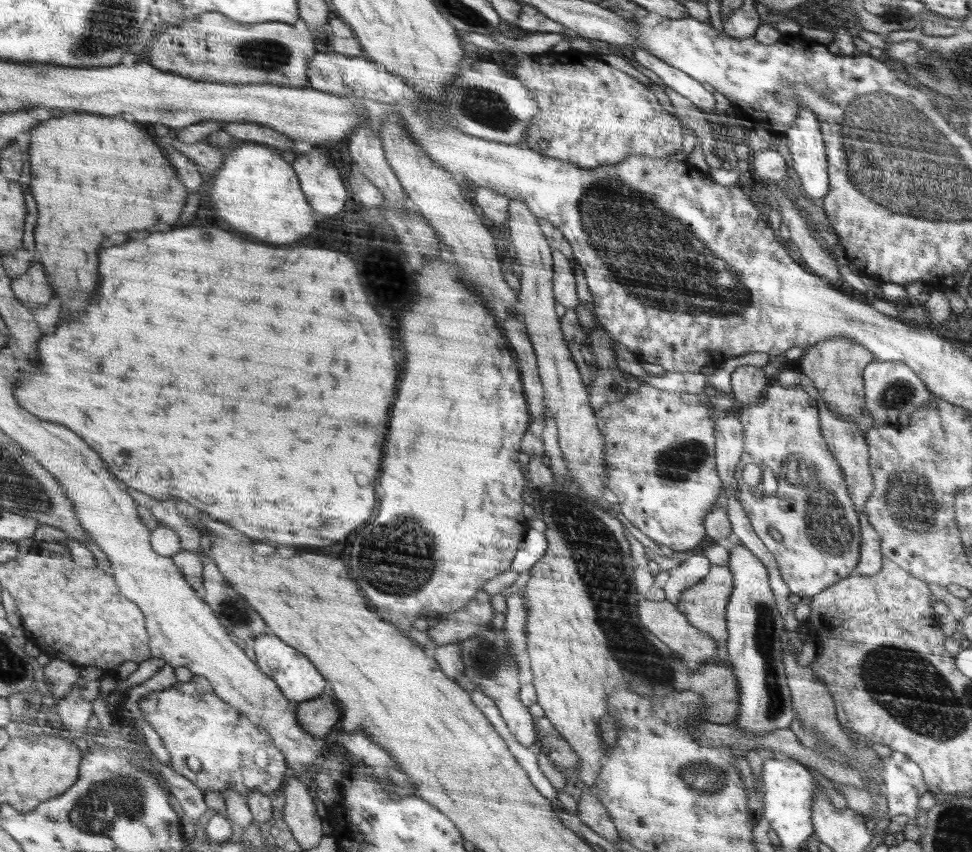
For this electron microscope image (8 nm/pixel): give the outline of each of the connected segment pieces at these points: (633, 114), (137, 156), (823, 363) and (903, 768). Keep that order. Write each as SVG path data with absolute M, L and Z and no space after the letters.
M560 53L529 55L523 61L516 61L508 69L518 77L532 94L536 94L539 113L529 122L526 146L550 158L575 163L579 167L594 168L613 165L639 154L656 158L670 156L682 148L682 124L677 116L664 112L654 93L632 76L594 60L594 56L564 56Z
M92 113L64 114L32 129L29 156L34 182L34 196L40 204L40 226L36 230L37 247L46 276L52 280L56 296L62 300L60 318L76 316L84 310L98 284L98 256L100 244L116 232L144 230L156 222L174 224L188 198L188 189L176 176L174 168L162 156L160 148L140 128L128 124L121 117Z
M828 338L827 341L807 348L795 366L814 382L818 394L830 410L843 419L874 429L876 424L874 417L870 415L870 410L867 409L863 382L863 370L870 364L870 360L872 360L872 352L864 349L864 346L860 346L858 342L850 338Z
M892 751L888 759L878 759L876 768L879 770L879 773L883 775L883 781L885 782L885 793L889 806L887 816L890 819L898 815L906 815L909 818L914 818L918 812L918 800L920 800L922 794L929 790L924 780L922 769L918 767L918 764L898 751Z

